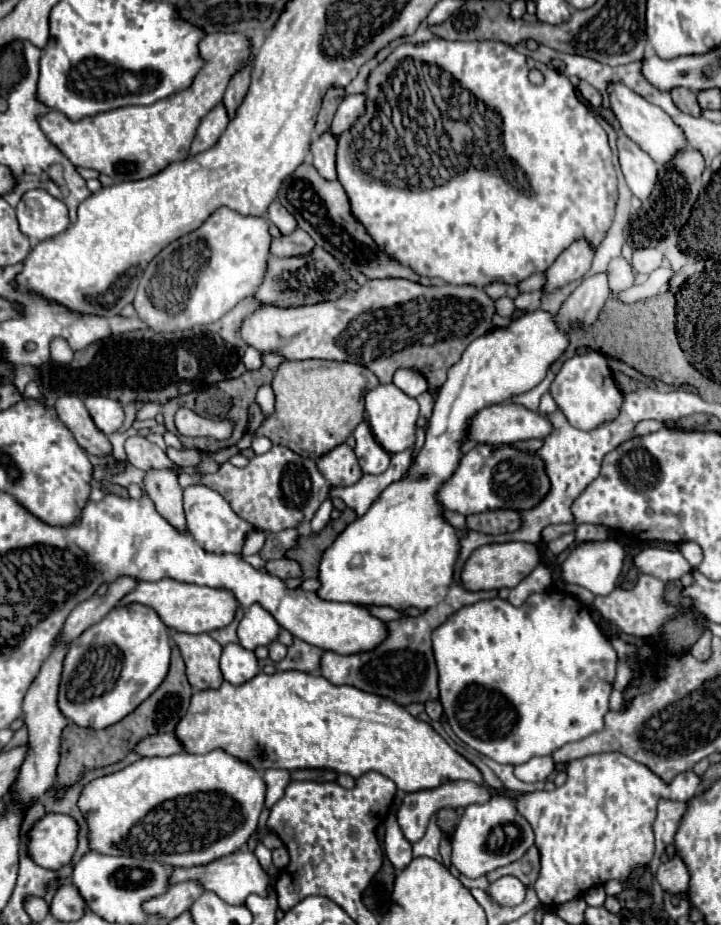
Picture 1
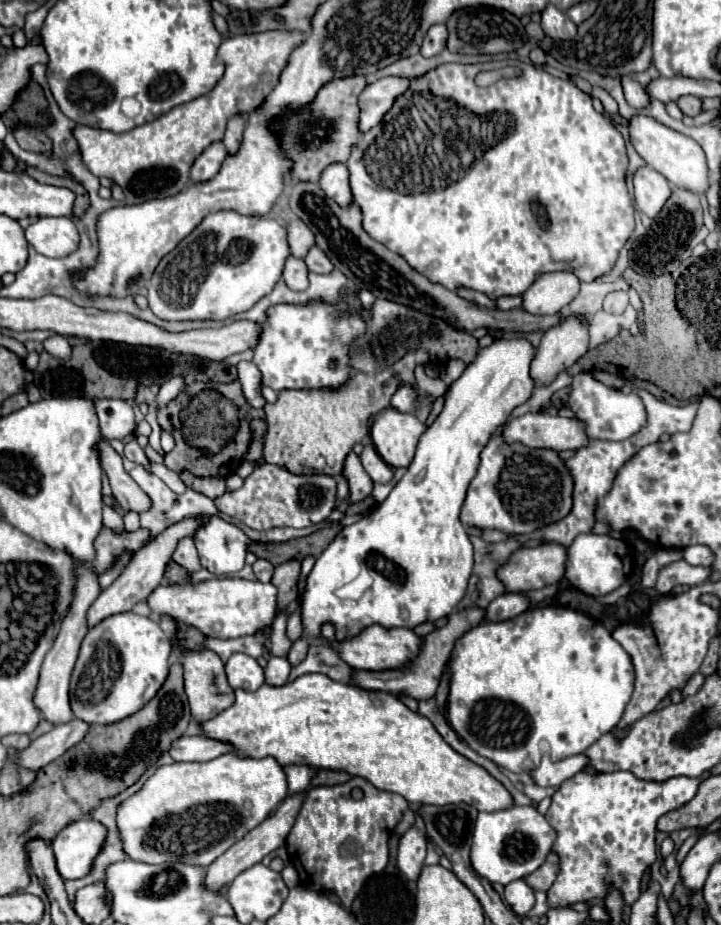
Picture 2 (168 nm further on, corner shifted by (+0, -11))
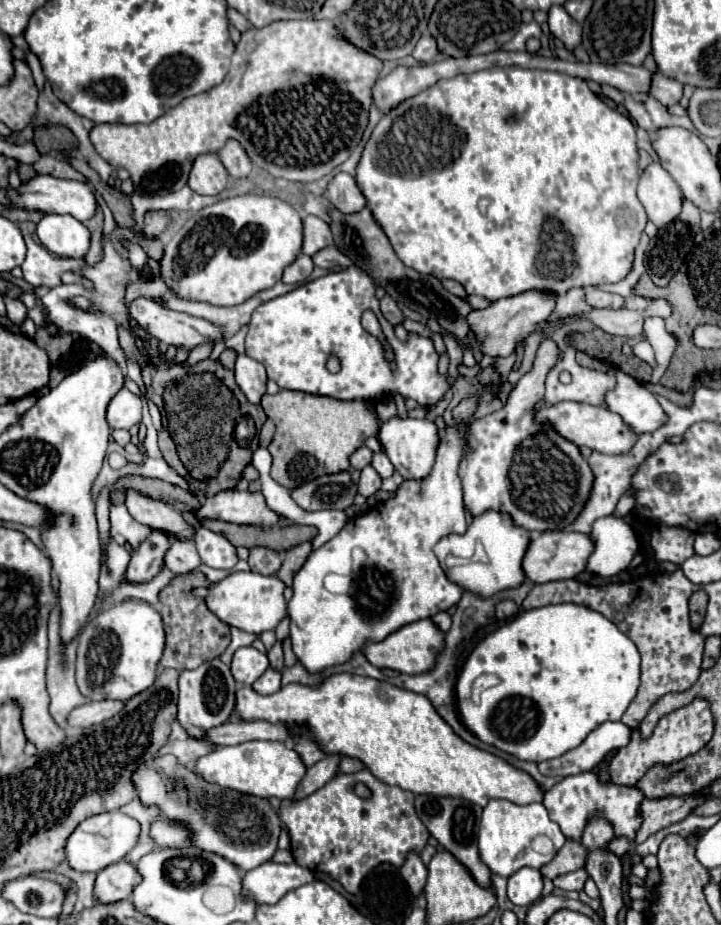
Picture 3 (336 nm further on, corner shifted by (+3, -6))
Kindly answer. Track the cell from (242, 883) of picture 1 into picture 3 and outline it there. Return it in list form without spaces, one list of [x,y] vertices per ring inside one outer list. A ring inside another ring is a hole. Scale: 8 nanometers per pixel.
[[[263,863],[243,873],[243,897],[255,905],[275,905],[287,891],[313,881],[313,871],[297,863]]]

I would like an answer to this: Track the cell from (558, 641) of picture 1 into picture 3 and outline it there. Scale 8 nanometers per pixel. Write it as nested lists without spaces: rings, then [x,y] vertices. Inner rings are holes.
[[[557,603],[523,611],[509,623],[501,623],[489,631],[467,655],[457,677],[455,695],[461,721],[475,737],[521,761],[541,763],[581,745],[597,725],[619,721],[635,697],[637,687],[639,651],[635,643],[597,611],[575,603]],[[483,673],[499,677],[497,695],[485,697],[475,705],[471,701],[471,687]]]

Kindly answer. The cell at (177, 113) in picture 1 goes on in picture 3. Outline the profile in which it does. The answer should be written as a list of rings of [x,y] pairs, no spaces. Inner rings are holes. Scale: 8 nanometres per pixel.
[[[275,21],[261,29],[249,27],[235,45],[231,69],[221,85],[183,99],[147,125],[95,125],[89,131],[89,139],[107,163],[129,171],[135,193],[141,197],[163,197],[179,191],[187,183],[195,157],[201,153],[217,153],[231,137],[239,139],[251,161],[273,177],[311,183],[339,167],[361,141],[369,119],[371,85],[379,77],[381,65],[383,63],[373,55],[339,39],[329,21]]]

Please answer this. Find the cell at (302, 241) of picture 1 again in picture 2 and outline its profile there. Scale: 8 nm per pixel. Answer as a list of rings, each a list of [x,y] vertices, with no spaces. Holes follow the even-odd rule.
[[[314,246],[314,248],[308,252],[308,256],[306,256],[304,260],[306,260],[310,272],[316,272],[316,274],[328,274],[328,272],[334,270],[334,264],[330,264],[330,258],[328,258],[318,246]]]

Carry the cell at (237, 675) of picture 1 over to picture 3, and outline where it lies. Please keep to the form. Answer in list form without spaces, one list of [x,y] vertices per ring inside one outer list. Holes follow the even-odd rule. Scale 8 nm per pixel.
[[[255,647],[237,649],[231,661],[231,673],[239,685],[253,685],[267,667],[269,667],[267,655],[259,653]]]

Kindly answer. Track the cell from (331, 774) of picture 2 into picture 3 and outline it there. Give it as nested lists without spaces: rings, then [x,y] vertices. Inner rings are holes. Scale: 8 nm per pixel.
[[[345,757],[341,763],[339,763],[339,771],[337,773],[355,773],[355,771],[361,771],[363,769],[363,763],[357,761],[357,759],[351,759],[351,757]]]

